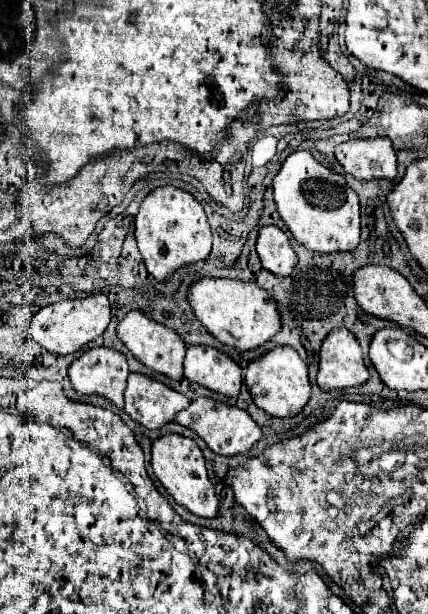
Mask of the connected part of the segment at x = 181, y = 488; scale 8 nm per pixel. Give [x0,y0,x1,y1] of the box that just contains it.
[151,433,219,517]

